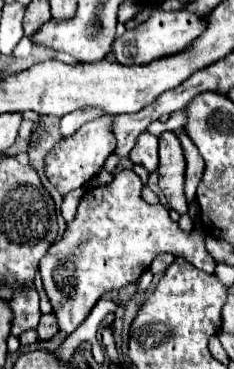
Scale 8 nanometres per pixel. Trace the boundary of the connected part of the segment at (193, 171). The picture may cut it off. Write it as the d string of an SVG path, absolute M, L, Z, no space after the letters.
M178 133L178 139L184 149L184 157L186 157L186 181L184 181L184 195L188 203L194 203L196 199L196 187L202 179L202 171L204 171L204 159L198 155L196 145L188 139L186 133Z

